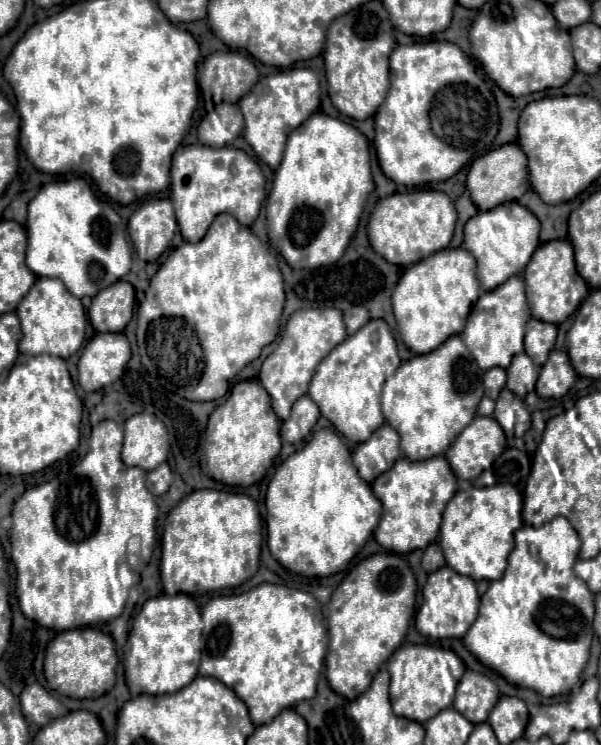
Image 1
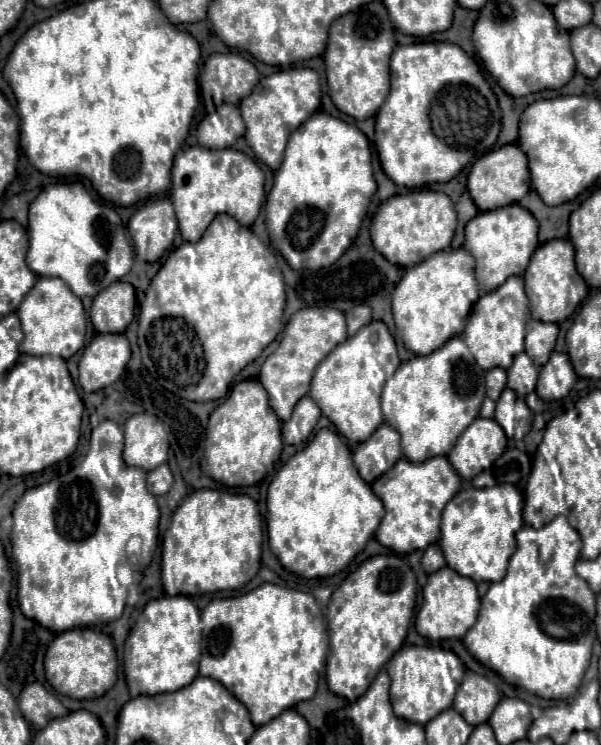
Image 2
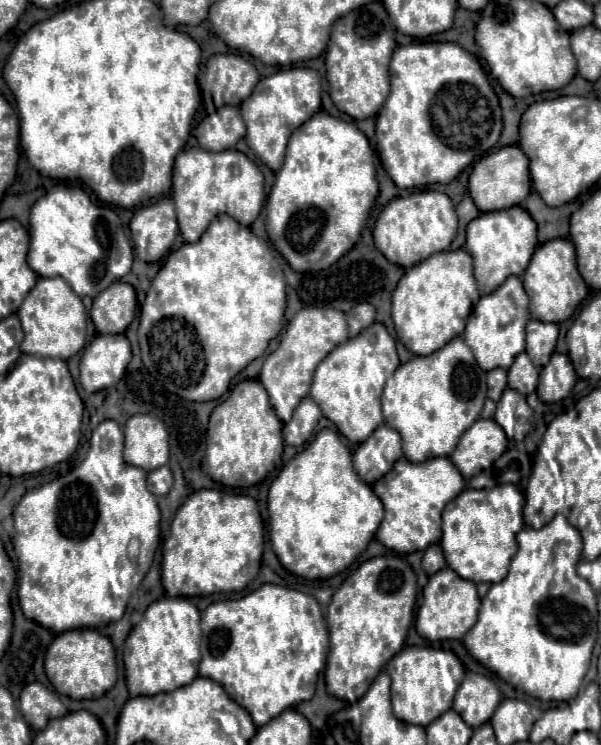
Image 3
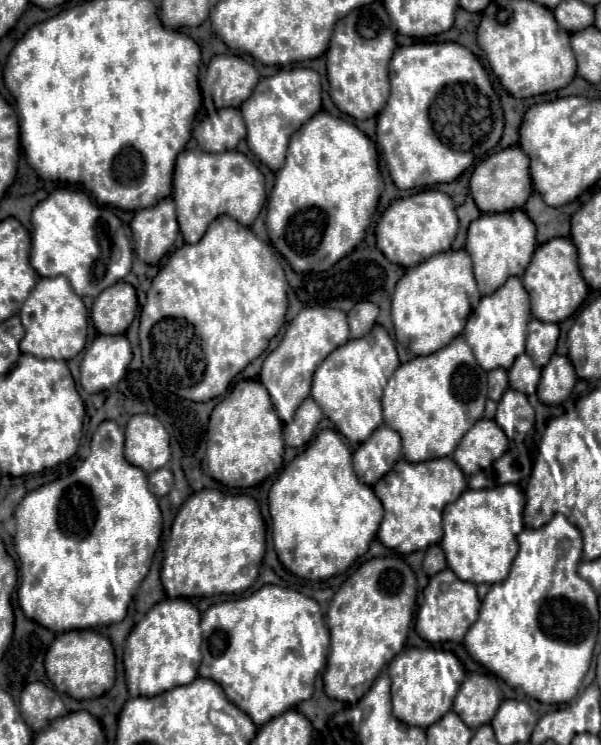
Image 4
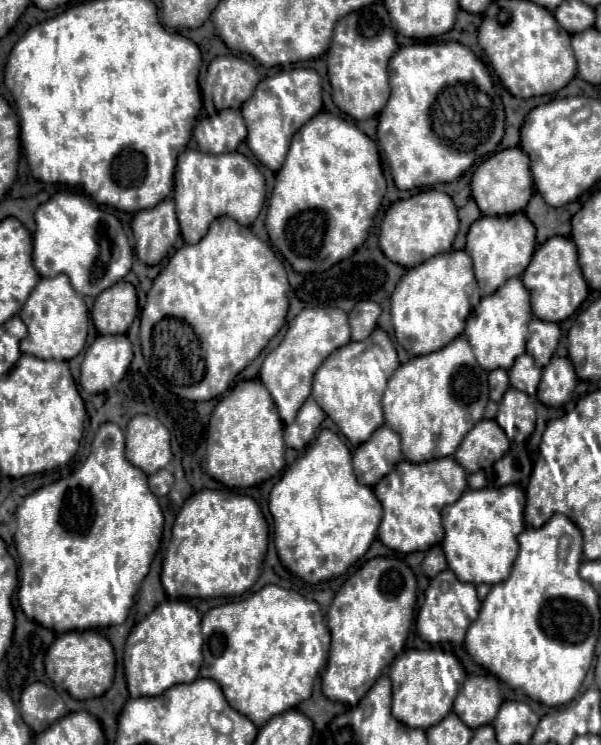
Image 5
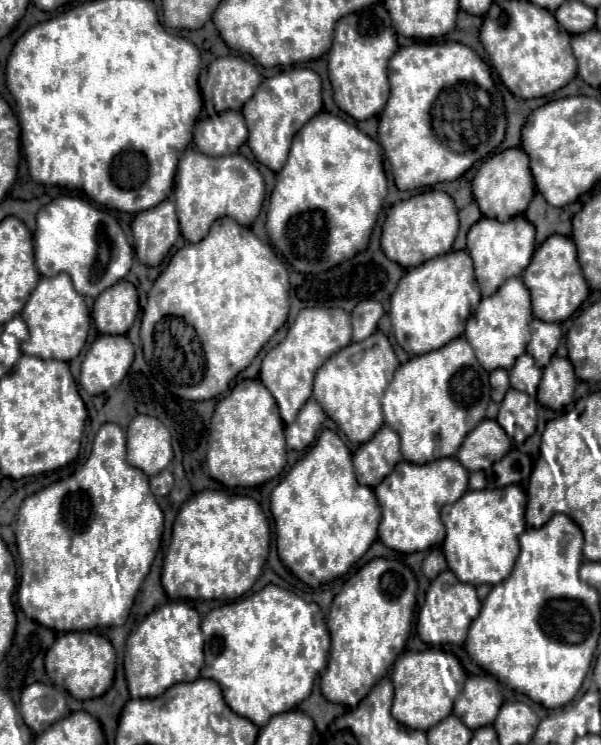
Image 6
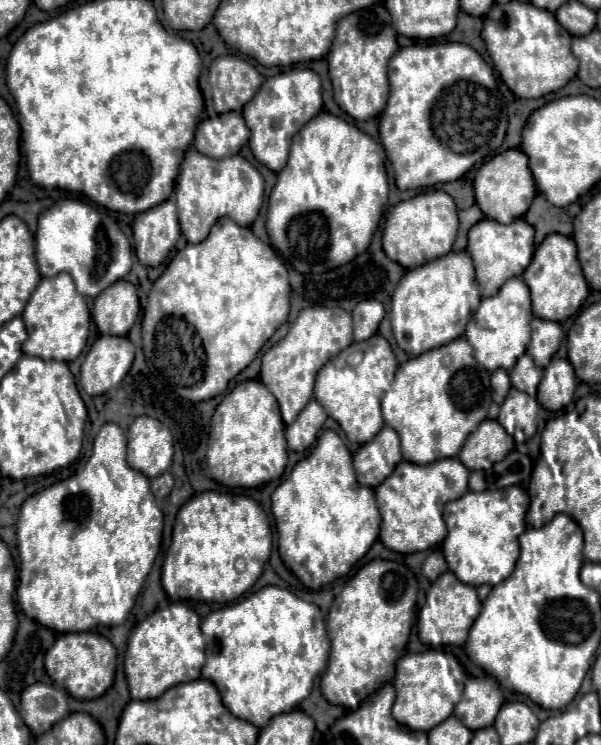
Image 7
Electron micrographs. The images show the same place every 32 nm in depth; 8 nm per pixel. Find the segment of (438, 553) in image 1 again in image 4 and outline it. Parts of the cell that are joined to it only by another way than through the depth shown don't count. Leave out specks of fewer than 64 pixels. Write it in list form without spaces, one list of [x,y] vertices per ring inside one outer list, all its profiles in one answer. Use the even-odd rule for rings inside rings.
[[[438,544],[430,546],[426,550],[426,556],[424,556],[424,562],[422,562],[422,570],[428,574],[428,576],[434,576],[436,572],[444,570],[446,568],[446,560],[444,560],[444,552]]]

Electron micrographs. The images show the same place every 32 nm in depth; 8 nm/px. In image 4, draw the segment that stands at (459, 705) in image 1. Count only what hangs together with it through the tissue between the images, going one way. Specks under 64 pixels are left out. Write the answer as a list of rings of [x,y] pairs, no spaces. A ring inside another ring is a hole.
[[[468,674],[454,700],[454,712],[468,724],[468,728],[478,728],[492,722],[500,702],[500,686],[494,676]]]

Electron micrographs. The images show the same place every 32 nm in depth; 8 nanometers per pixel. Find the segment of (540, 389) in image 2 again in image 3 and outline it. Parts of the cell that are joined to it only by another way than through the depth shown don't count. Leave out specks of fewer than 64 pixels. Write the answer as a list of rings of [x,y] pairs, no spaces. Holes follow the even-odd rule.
[[[552,354],[552,360],[542,368],[536,394],[542,402],[564,400],[576,384],[576,372],[566,354]]]

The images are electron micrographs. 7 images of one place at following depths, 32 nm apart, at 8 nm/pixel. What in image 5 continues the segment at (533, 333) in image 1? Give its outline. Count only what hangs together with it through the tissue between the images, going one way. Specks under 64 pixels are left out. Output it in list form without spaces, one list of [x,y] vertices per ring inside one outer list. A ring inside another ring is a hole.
[[[534,318],[528,328],[530,328],[530,340],[526,352],[534,358],[536,366],[544,368],[552,358],[552,354],[556,352],[560,340],[560,326],[554,322],[544,322]]]

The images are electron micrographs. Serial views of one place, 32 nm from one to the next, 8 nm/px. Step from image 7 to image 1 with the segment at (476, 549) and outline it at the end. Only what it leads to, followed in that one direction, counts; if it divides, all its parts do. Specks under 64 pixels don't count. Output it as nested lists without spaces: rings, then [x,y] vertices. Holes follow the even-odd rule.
[[[496,484],[490,488],[468,488],[458,490],[446,504],[442,526],[440,526],[440,548],[446,564],[458,574],[470,576],[472,580],[500,580],[508,564],[508,554],[514,548],[514,532],[522,526],[522,494],[512,484]]]

